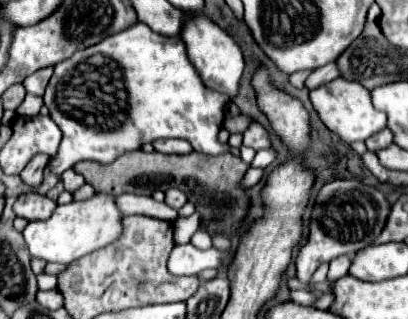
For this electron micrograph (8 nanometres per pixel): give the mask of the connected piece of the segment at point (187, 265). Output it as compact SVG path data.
M191 243L176 245L168 259L168 269L172 275L196 275L204 269L220 267L224 257L226 257L226 253L222 253L214 247L208 251L200 251Z

